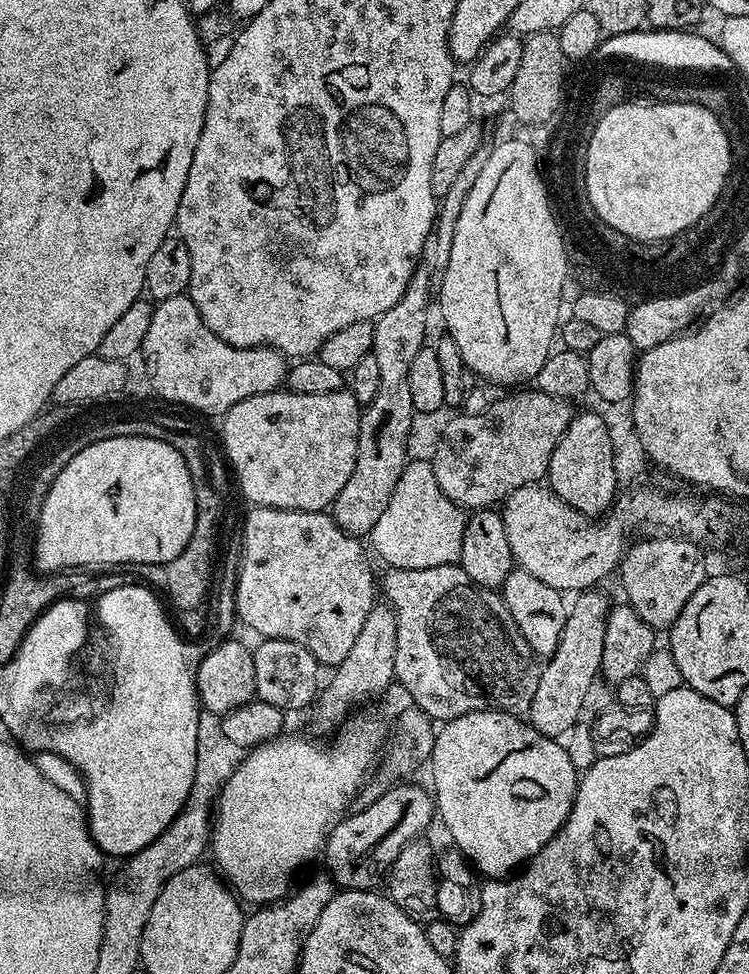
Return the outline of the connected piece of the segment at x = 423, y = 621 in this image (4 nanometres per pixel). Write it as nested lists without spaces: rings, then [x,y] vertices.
[[[459,563],[443,564],[426,570],[389,567],[387,571],[388,573],[384,576],[384,584],[382,580],[382,596],[388,607],[395,612],[398,626],[396,649],[394,650],[394,670],[398,684],[408,691],[408,696],[412,699],[409,701],[415,707],[421,708],[434,722],[447,722],[462,714],[481,712],[487,708],[491,708],[494,712],[527,713],[530,702],[534,698],[534,690],[538,690],[540,668],[537,657],[520,636],[518,626],[512,622],[510,610],[504,604],[501,593],[491,588],[477,588],[474,582],[470,582],[470,578],[466,578],[466,570],[462,570]]]

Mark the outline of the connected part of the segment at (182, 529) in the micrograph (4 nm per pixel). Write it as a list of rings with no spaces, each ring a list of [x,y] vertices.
[[[111,436],[86,446],[54,478],[35,525],[34,564],[41,573],[63,573],[91,564],[144,563],[166,566],[190,542],[196,525],[196,499],[190,470],[174,446],[145,436]]]

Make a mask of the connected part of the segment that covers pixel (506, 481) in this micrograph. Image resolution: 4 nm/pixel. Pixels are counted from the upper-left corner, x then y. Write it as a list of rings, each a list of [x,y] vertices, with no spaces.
[[[516,390],[513,396],[504,396],[493,402],[489,408],[476,412],[473,416],[456,416],[440,432],[440,441],[430,455],[434,478],[442,486],[442,494],[450,502],[464,510],[488,510],[507,500],[514,490],[522,486],[543,481],[548,474],[548,463],[560,436],[570,426],[574,408],[569,401],[559,400],[539,390]]]

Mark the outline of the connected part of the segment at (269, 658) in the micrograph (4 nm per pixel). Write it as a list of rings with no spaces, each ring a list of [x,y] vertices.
[[[267,638],[261,639],[259,641],[260,645],[255,645],[252,657],[254,658],[254,682],[256,683],[256,694],[255,699],[261,700],[262,702],[270,702],[270,706],[278,706],[281,710],[286,714],[292,714],[292,712],[296,712],[299,708],[304,708],[313,703],[317,699],[318,689],[322,684],[322,676],[320,680],[320,672],[322,672],[321,665],[316,663],[316,659],[314,658],[314,654],[310,654],[310,650],[306,650],[306,646],[298,646],[298,642],[286,642],[285,640],[269,640]]]

